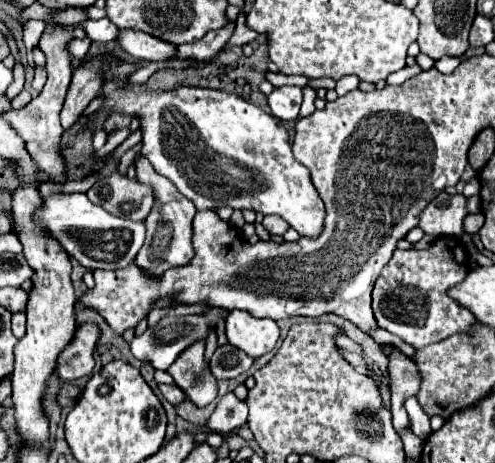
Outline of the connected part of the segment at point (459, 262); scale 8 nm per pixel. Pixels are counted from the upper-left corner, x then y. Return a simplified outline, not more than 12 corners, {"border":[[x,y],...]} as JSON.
{"border":[[455,238],[395,250],[373,288],[377,326],[415,348],[477,318],[447,296],[467,274]]}

